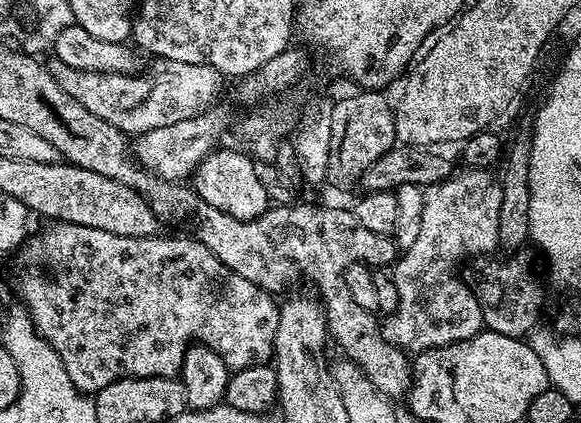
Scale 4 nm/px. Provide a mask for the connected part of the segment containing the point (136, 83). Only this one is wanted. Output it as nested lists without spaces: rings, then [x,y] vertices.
[[[159,59],[155,67],[155,84],[151,87],[151,79],[144,73],[122,75],[82,71],[58,61],[52,64],[49,67],[51,76],[57,85],[61,85],[61,89],[65,89],[65,93],[69,93],[69,97],[73,97],[73,101],[81,101],[89,113],[101,117],[101,121],[109,121],[109,125],[128,137],[144,135],[149,133],[149,129],[161,129],[163,125],[173,125],[177,121],[202,115],[220,98],[221,76],[217,69],[209,65],[189,65],[172,59]]]

